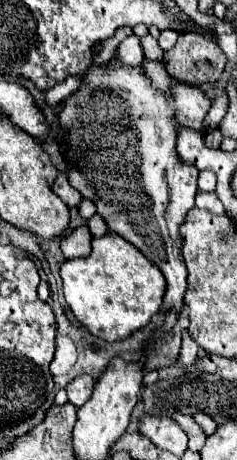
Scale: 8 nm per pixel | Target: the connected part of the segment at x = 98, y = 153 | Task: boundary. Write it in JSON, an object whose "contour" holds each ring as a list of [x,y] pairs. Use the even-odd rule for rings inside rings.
{"contour":[[[110,62],[108,66],[92,64],[86,76],[86,84],[82,82],[80,88],[60,104],[60,112],[58,112],[58,126],[62,130],[60,146],[62,146],[64,164],[68,166],[66,178],[70,186],[74,186],[84,198],[94,202],[96,212],[104,218],[110,232],[134,244],[148,260],[152,260],[162,270],[168,282],[168,288],[164,294],[166,310],[180,312],[184,304],[186,266],[182,258],[180,224],[186,222],[186,214],[190,212],[190,208],[194,208],[194,196],[198,192],[198,186],[196,186],[198,168],[192,164],[186,164],[176,150],[178,130],[180,126],[186,126],[204,134],[204,118],[210,106],[212,106],[212,100],[206,96],[204,90],[200,90],[194,84],[176,82],[170,90],[164,92],[152,84],[150,76],[144,72],[142,66],[126,66],[120,62],[118,68],[112,68],[112,62]],[[170,202],[172,202],[172,232],[168,226]]]}

